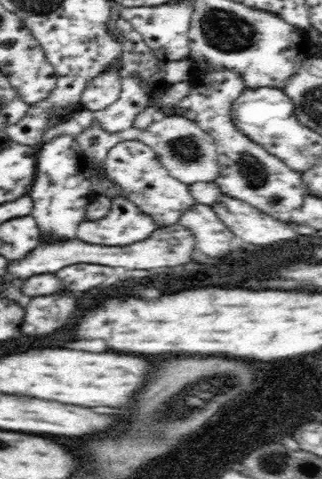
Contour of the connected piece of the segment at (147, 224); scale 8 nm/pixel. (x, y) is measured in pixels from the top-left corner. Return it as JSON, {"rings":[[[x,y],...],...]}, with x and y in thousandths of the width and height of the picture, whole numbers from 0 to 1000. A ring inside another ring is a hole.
{"rings":[[[376,407],[348,413],[345,436],[326,453],[252,463],[239,497],[283,511],[385,514],[457,499],[491,476],[466,449]]]}

